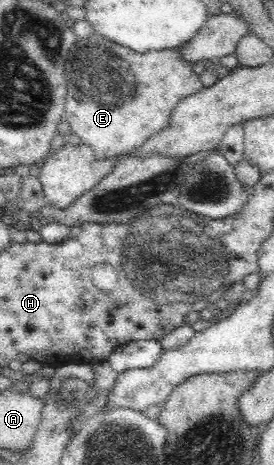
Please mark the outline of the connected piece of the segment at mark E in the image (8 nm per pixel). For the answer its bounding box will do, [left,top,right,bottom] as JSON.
[63,31,203,160]

